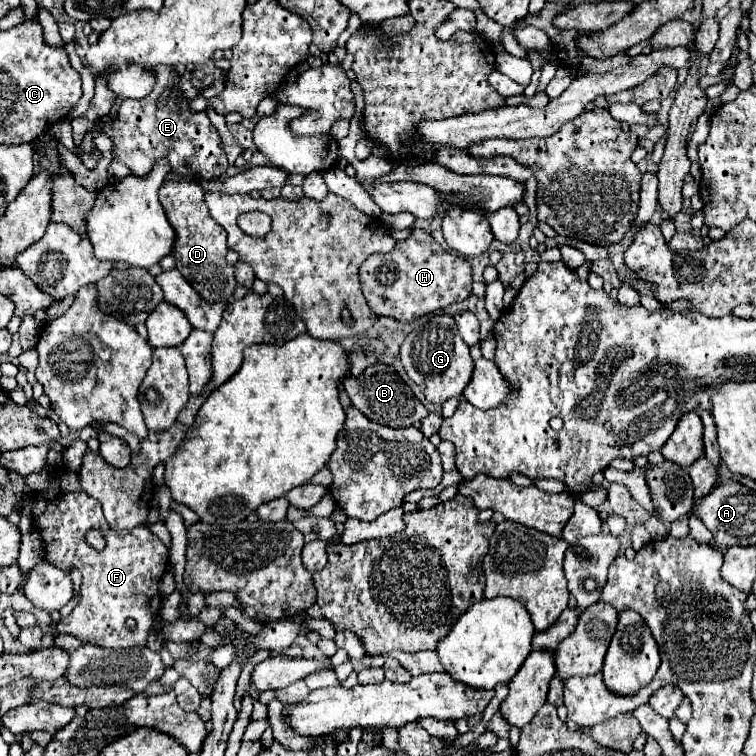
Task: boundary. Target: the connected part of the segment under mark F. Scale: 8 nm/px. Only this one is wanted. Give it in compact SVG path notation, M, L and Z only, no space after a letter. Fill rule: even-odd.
M58 465L58 467L54 467L52 475L56 475L56 477L50 479L50 485L46 489L28 493L32 497L32 527L38 529L38 533L40 533L40 541L44 547L44 559L48 563L52 563L54 567L58 567L66 573L70 573L72 569L78 569L82 573L80 601L74 607L74 611L70 613L70 617L56 623L56 631L60 635L74 635L86 643L94 643L94 645L106 647L106 649L146 647L148 635L160 617L162 597L160 597L158 581L164 575L166 565L168 565L168 547L144 525L134 527L130 531L112 531L102 515L100 503L94 497L86 495L84 491L68 491L68 485L80 485L76 471L68 471L64 465ZM90 529L100 529L104 533L104 537L106 537L104 551L96 551L86 543L84 535ZM128 617L132 617L136 621L134 629L126 627Z

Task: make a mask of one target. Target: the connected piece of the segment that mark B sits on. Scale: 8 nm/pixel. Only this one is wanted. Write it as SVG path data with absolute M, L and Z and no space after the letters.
M374 363L362 371L358 377L346 377L342 381L342 387L352 399L352 405L362 411L368 419L386 425L386 427L410 427L420 425L420 421L428 415L428 409L416 399L412 389L400 379L400 375L386 363Z

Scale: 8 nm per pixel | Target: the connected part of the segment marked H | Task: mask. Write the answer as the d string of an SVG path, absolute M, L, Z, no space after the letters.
M412 229L408 239L396 243L394 251L370 255L362 263L360 283L372 313L396 321L414 321L416 317L468 299L472 295L472 269L464 257L444 251L430 233Z

